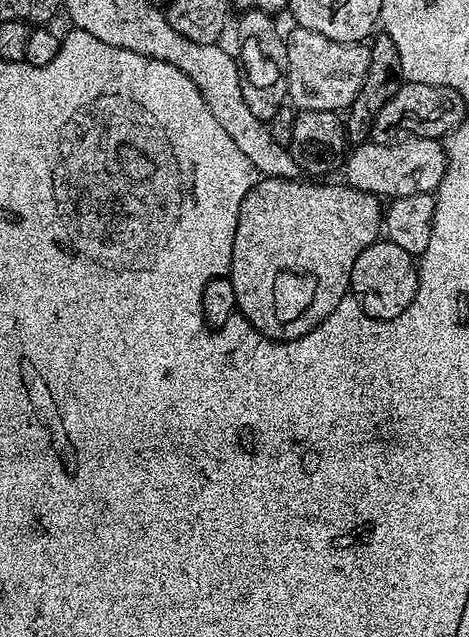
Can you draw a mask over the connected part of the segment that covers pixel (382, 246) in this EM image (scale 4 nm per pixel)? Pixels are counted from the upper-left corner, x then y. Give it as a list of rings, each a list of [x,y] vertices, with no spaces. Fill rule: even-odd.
[[[378,239],[373,245],[366,247],[366,251],[362,251],[362,255],[358,255],[358,259],[354,259],[354,267],[350,271],[352,280],[350,289],[356,300],[360,302],[364,312],[379,321],[389,321],[402,315],[402,311],[406,311],[406,307],[410,307],[410,303],[418,291],[419,278],[417,262],[410,254],[402,251],[402,247],[398,247],[398,243]]]

